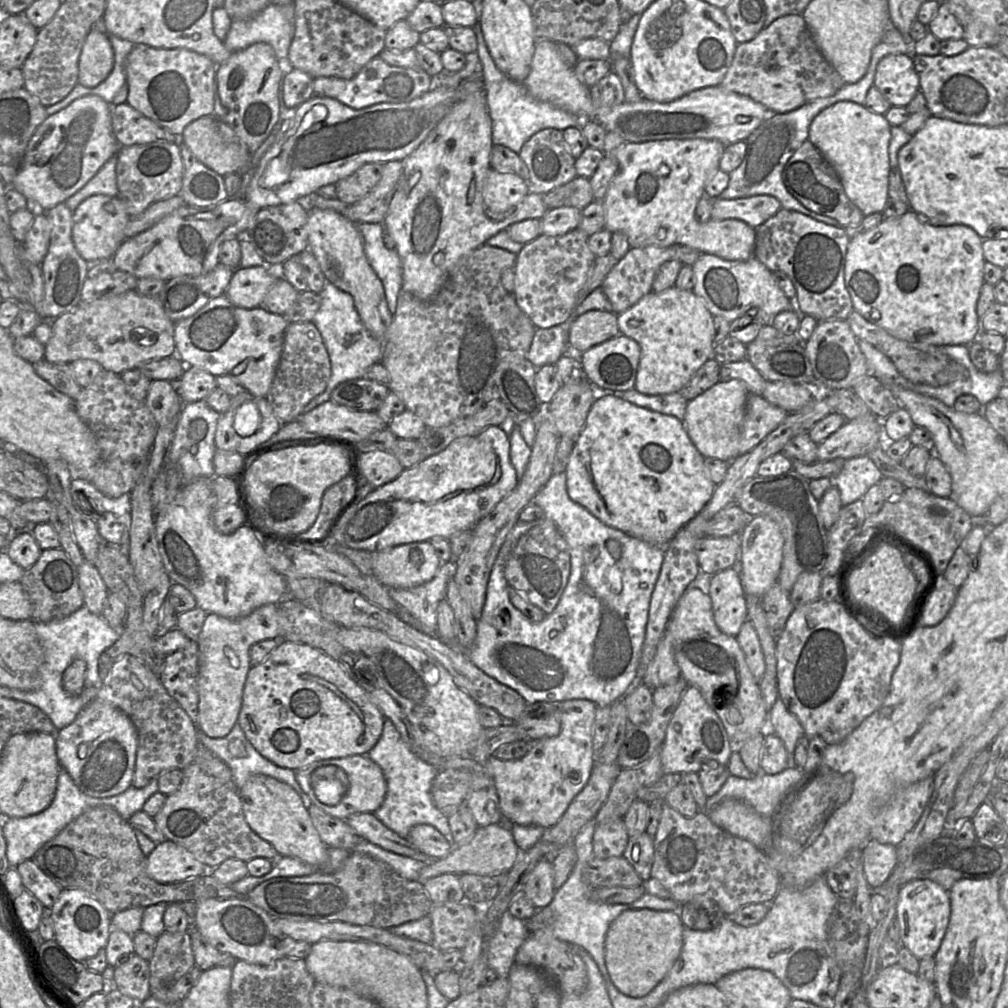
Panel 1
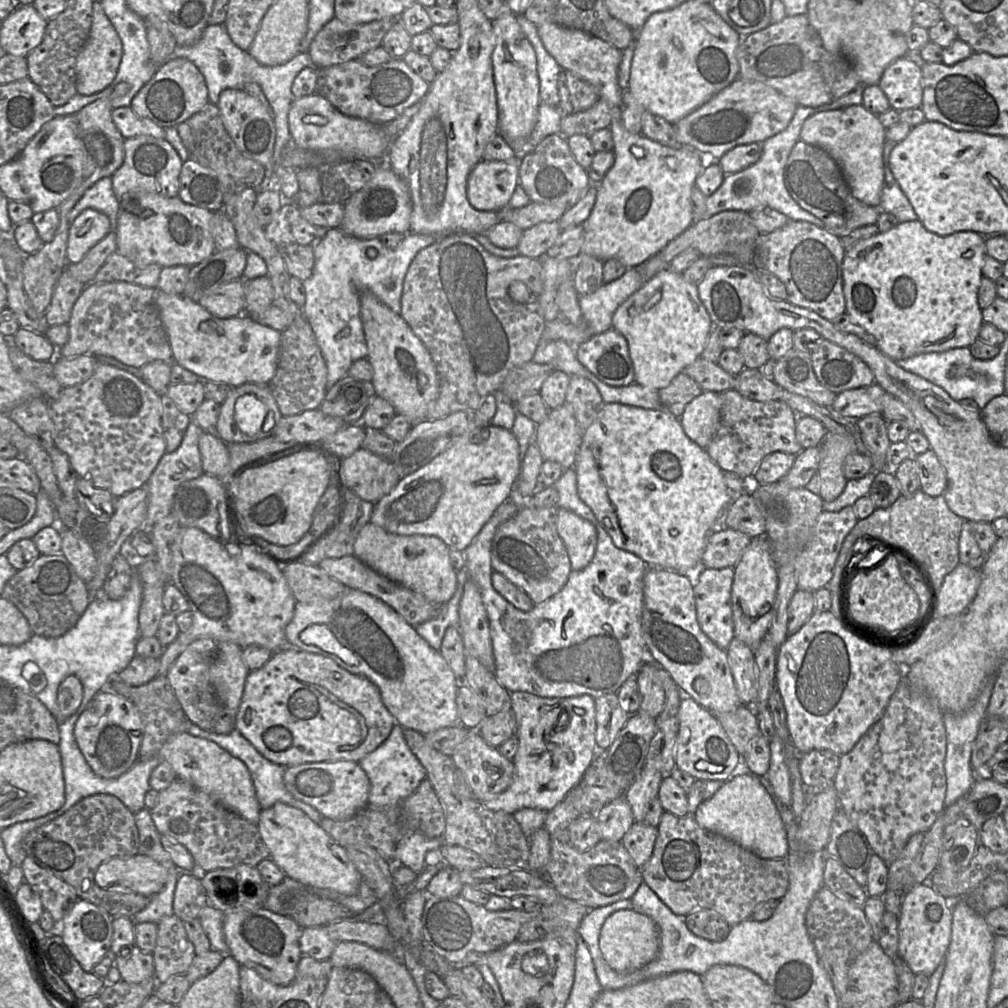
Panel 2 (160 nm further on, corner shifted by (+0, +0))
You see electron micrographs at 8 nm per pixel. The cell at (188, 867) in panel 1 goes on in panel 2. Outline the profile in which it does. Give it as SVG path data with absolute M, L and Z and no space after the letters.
M146 855L114 857L103 862L95 873L95 882L101 888L120 885L134 892L153 897L166 884L167 869Z

